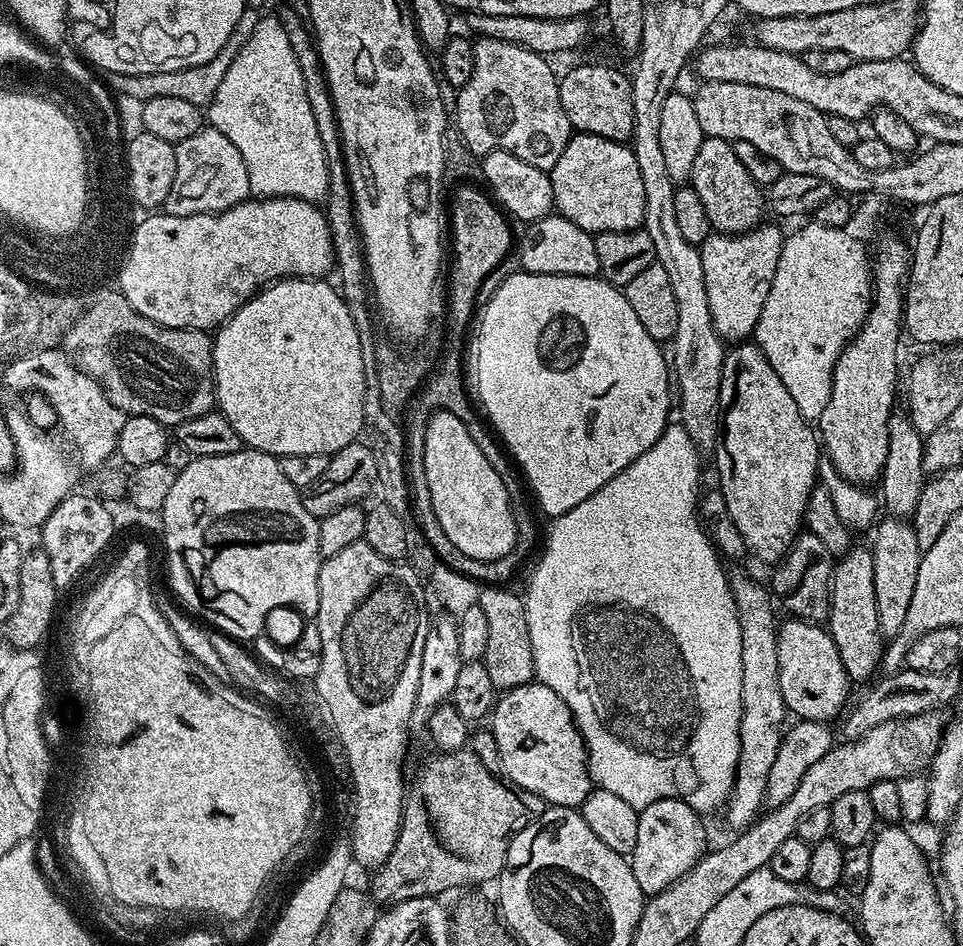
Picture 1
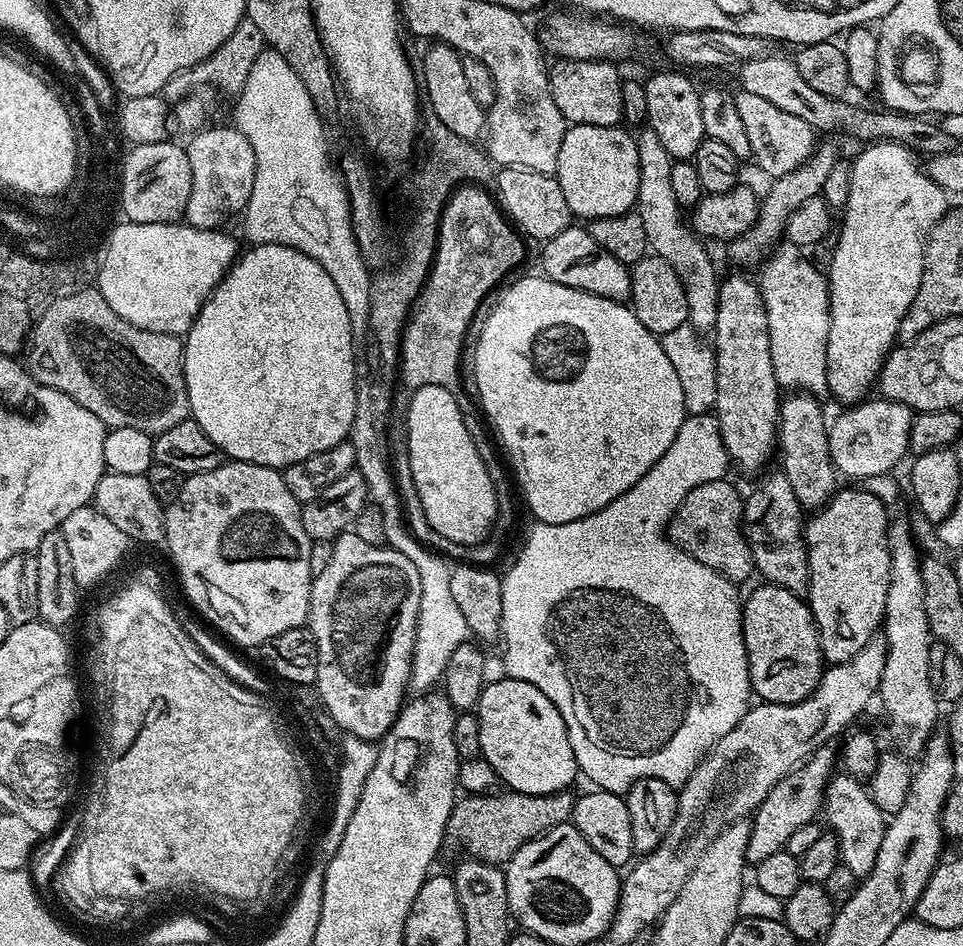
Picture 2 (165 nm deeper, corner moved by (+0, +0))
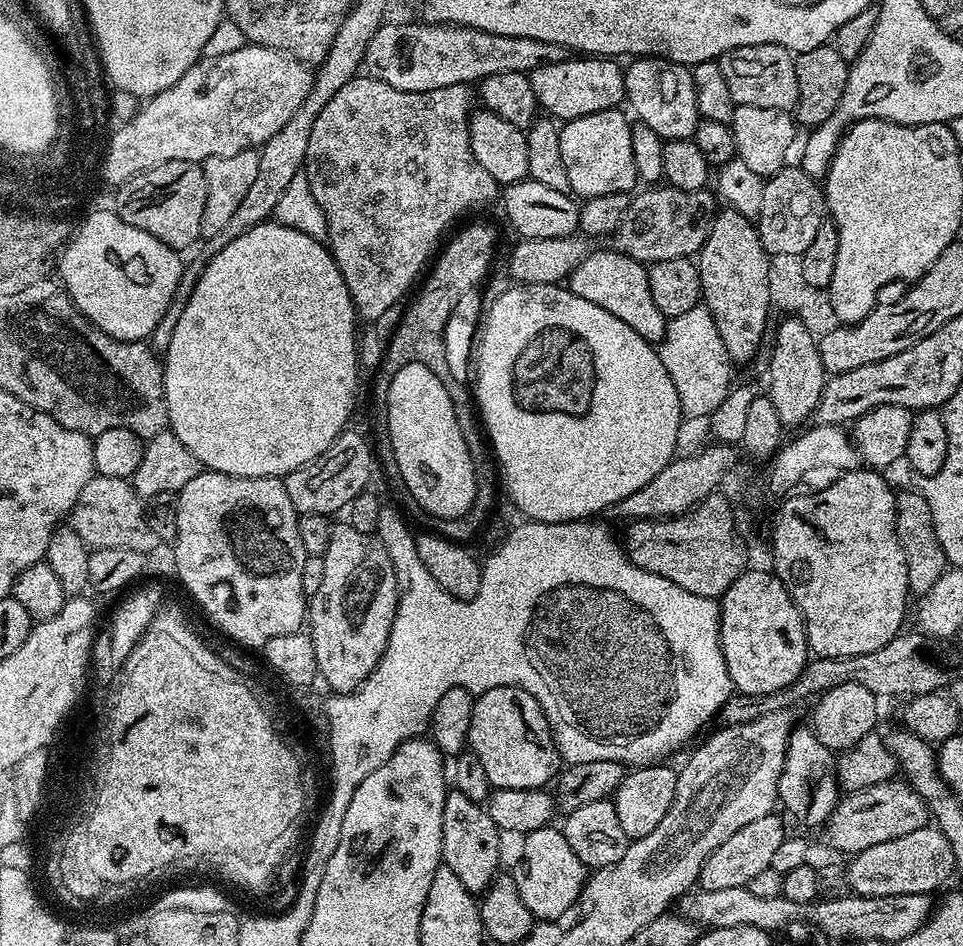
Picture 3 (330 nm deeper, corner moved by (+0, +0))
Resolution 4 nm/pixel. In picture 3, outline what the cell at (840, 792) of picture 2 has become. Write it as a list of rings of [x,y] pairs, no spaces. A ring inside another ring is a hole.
[[[793,727],[788,739],[786,762],[778,778],[778,800],[796,820],[816,828],[827,825],[835,810],[837,801],[842,796],[842,789],[836,782],[836,756],[822,742],[818,742],[811,727]]]

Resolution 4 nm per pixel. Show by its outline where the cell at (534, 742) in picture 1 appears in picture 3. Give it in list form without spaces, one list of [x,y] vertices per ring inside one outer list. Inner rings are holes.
[[[498,686],[475,697],[467,747],[478,754],[493,789],[544,788],[557,779],[562,768],[552,727],[538,702],[524,688]]]

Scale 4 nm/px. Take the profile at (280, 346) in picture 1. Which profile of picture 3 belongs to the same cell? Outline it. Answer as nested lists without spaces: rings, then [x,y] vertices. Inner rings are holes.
[[[275,222],[254,226],[246,234],[239,235],[230,246],[223,247],[203,270],[186,310],[174,329],[170,346],[162,356],[168,428],[207,471],[221,472],[227,476],[283,478],[289,472],[314,462],[314,458],[321,456],[334,442],[334,438],[338,438],[349,427],[348,419],[356,404],[356,374],[358,375],[356,324],[358,325],[356,307],[352,305],[346,282],[331,251],[321,241],[310,238],[310,234],[302,234],[302,230],[294,230]]]

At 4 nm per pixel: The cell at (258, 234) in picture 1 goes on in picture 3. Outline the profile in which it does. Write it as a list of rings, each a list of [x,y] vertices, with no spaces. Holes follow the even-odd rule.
[[[115,211],[92,212],[84,221],[79,221],[74,235],[63,245],[58,256],[59,283],[76,309],[89,320],[95,328],[100,328],[116,340],[147,341],[158,320],[166,311],[170,298],[178,287],[184,264],[177,249],[158,242],[146,230],[138,230],[117,216]]]

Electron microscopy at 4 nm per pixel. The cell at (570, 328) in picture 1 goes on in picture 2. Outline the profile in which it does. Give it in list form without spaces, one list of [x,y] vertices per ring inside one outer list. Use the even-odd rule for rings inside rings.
[[[543,275],[524,276],[516,280],[500,296],[500,301],[492,308],[492,313],[484,320],[480,328],[480,337],[476,340],[476,357],[472,364],[476,367],[476,392],[479,407],[486,417],[487,423],[496,427],[500,435],[498,444],[501,449],[508,451],[512,459],[511,471],[514,473],[515,483],[524,491],[524,500],[530,511],[536,515],[535,519],[541,524],[561,524],[574,522],[578,518],[586,518],[602,506],[614,502],[626,490],[670,450],[670,442],[678,438],[678,430],[682,426],[686,411],[683,404],[681,379],[674,370],[673,363],[666,356],[660,345],[660,337],[655,336],[633,314],[627,303],[619,300],[607,300],[582,290],[574,290],[570,286],[562,286],[558,282],[549,280]]]

